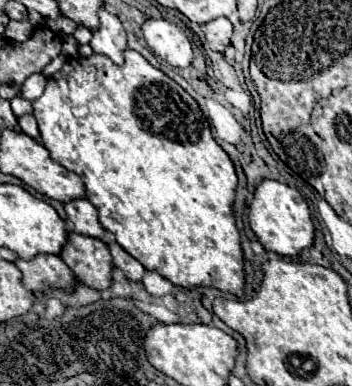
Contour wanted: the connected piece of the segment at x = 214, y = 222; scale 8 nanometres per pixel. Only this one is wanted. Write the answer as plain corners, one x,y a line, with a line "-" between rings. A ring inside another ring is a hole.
126,50
124,58
126,58
124,66
116,66
110,58
106,58
102,54
92,54
90,58
68,60
54,76
50,76
44,94
38,100
34,100
34,116
38,120
40,140
48,148
52,160
60,162
64,168
76,172
78,176
84,176
86,194
88,194
88,200
98,210
100,224
108,232
112,232
116,236
116,242
128,254
132,254
146,270
158,272
160,276
170,280
174,286
182,286
188,290
196,288
196,286
218,288
220,292
230,292
240,298
244,294
244,254
242,254
242,246
240,246
240,232
236,228
236,220
234,220
234,212
232,212
236,186
238,186
234,164
228,158
228,154
212,138
210,124
190,94
186,94
172,78
168,78
162,70
154,68
138,52

